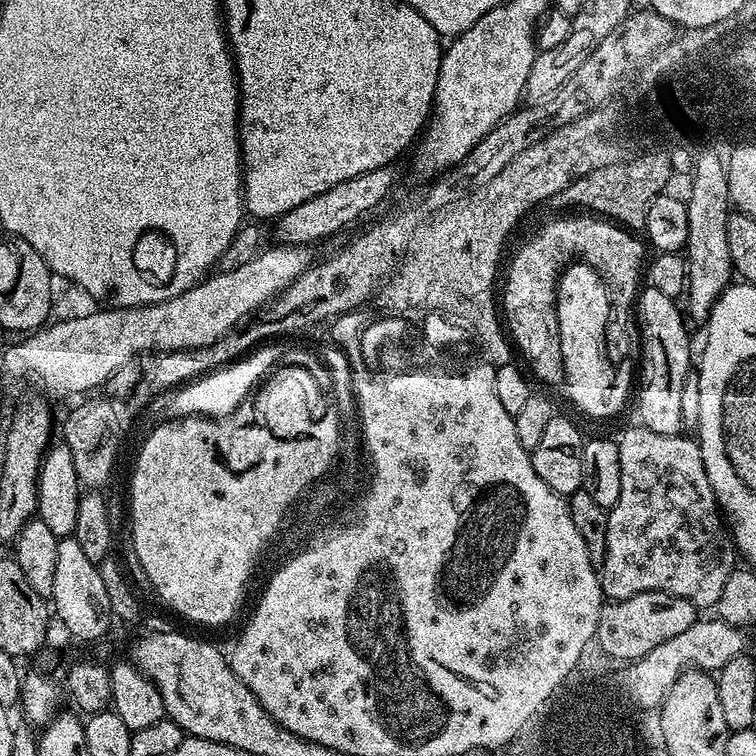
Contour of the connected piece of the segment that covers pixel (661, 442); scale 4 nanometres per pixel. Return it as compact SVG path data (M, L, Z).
M643 426L628 428L624 437L618 440L619 465L622 470L622 490L618 494L618 502L608 513L608 529L606 530L606 558L604 567L599 569L600 591L609 601L634 598L634 594L643 592L669 592L678 598L686 598L697 610L711 609L722 594L722 586L726 586L726 578L738 567L738 553L732 537L726 531L725 521L716 502L716 495L710 486L710 478L706 478L706 466L702 462L702 450L695 439L687 440L684 434L654 434L654 430Z

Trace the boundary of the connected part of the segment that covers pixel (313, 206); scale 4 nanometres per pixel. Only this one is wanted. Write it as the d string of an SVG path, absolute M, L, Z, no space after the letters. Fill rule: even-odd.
M390 163L378 170L366 170L366 174L358 174L358 178L346 178L346 182L330 186L330 190L322 190L322 194L302 202L302 206L294 206L285 216L275 221L275 243L308 246L311 240L324 240L350 227L355 220L374 211L391 194L392 187L400 180L400 172L396 167L395 163Z

